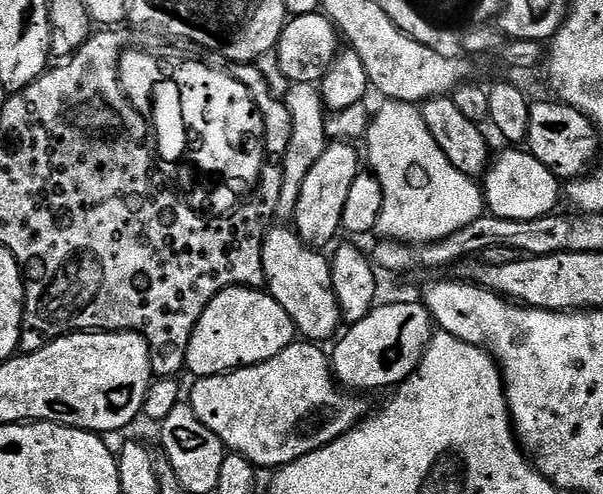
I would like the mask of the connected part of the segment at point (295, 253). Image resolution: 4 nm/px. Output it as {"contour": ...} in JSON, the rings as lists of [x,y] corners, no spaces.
{"contour":[[[278,227],[270,228],[269,232],[265,235],[265,242],[263,243],[263,267],[265,268],[265,285],[267,286],[267,292],[277,300],[279,307],[283,307],[283,311],[287,311],[287,315],[291,315],[293,326],[297,328],[298,334],[300,334],[304,340],[310,343],[325,343],[325,340],[327,340],[328,337],[330,337],[330,339],[336,338],[339,330],[342,328],[343,322],[341,319],[341,308],[335,299],[335,291],[333,290],[333,284],[331,283],[331,267],[329,266],[329,261],[326,260],[326,258],[321,258],[322,254],[320,252],[313,250],[310,245],[305,244],[292,228],[277,228]]]}

